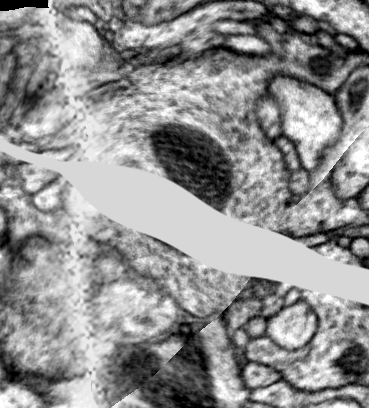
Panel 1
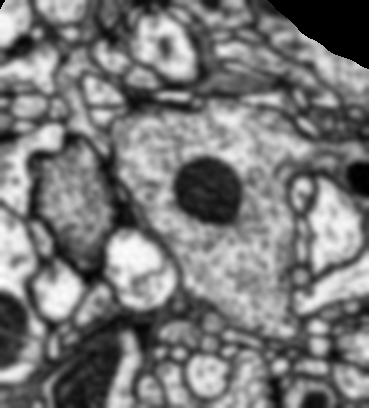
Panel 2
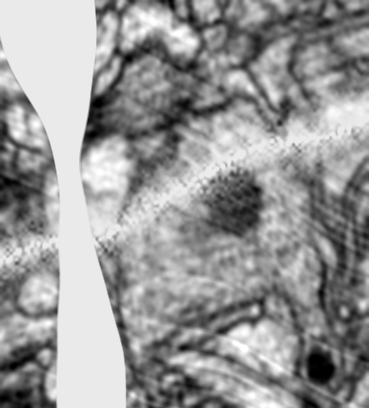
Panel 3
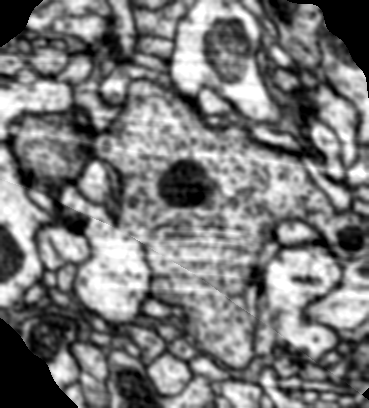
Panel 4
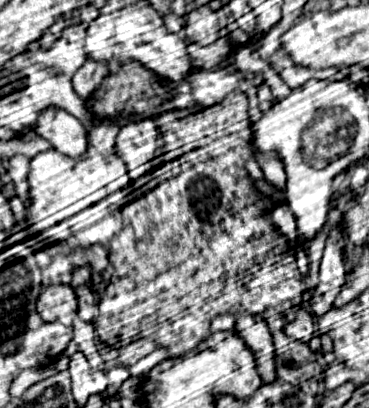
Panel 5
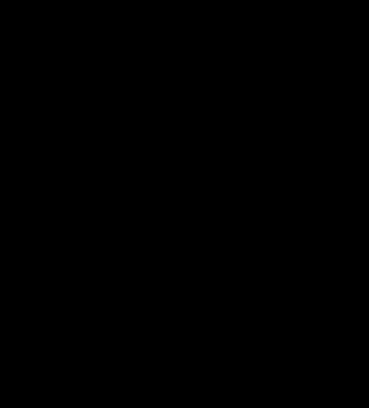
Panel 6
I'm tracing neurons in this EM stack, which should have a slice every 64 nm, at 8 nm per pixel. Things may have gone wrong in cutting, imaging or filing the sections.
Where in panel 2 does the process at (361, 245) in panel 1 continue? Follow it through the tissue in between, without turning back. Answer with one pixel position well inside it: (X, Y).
(280, 367)

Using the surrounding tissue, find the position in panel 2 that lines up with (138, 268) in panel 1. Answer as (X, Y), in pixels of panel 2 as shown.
(153, 232)

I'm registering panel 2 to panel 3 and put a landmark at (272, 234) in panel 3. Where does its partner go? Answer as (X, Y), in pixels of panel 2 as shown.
(242, 158)

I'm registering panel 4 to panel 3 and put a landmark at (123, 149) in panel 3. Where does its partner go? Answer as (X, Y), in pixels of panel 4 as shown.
(83, 200)

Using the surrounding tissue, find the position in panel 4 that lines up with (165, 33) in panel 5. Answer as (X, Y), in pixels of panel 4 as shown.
(25, 86)

